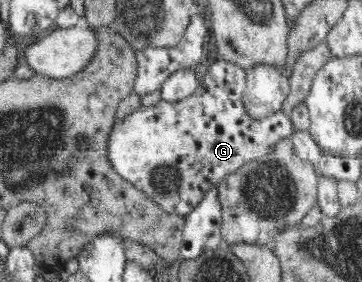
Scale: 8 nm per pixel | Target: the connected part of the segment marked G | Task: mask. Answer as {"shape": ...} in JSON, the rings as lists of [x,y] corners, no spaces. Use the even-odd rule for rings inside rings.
{"shape":[[[215,61],[200,79],[199,88],[192,97],[176,103],[159,101],[156,106],[138,108],[124,120],[115,120],[107,147],[112,169],[138,187],[147,196],[152,196],[166,213],[177,217],[191,214],[204,194],[218,186],[228,174],[236,172],[249,161],[268,153],[280,140],[296,134],[290,115],[283,110],[264,119],[252,119],[243,102],[247,78],[246,70],[239,65]]]}

